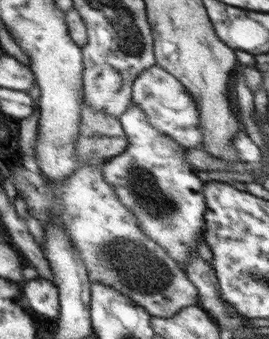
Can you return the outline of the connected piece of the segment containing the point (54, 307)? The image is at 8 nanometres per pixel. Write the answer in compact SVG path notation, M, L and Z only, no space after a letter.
M41 276L21 284L26 306L29 310L43 314L47 318L58 318L60 313L60 303L58 302L58 289L49 280Z

